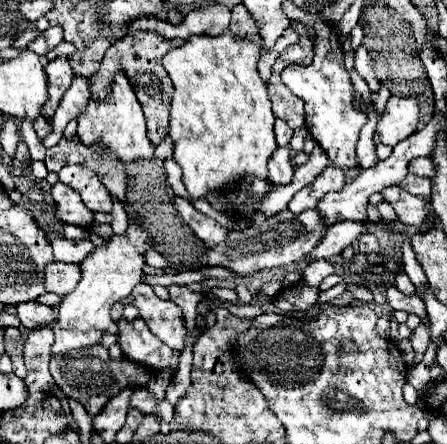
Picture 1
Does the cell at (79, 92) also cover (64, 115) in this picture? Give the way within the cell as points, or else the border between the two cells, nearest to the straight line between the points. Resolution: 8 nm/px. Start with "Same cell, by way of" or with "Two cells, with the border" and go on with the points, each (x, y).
Same cell, by way of (68, 103)

